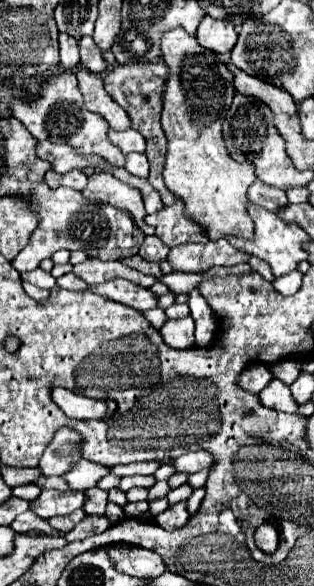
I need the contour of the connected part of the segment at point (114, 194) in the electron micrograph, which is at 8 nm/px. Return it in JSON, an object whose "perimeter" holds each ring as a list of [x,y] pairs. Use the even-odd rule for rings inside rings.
{"perimeter":[[[95,172],[89,176],[89,184],[83,190],[85,198],[93,198],[105,204],[111,204],[119,210],[127,210],[137,226],[143,230],[145,236],[153,234],[153,226],[145,224],[145,210],[143,210],[143,198],[141,192],[121,180],[117,180],[113,174],[109,172]]]}

